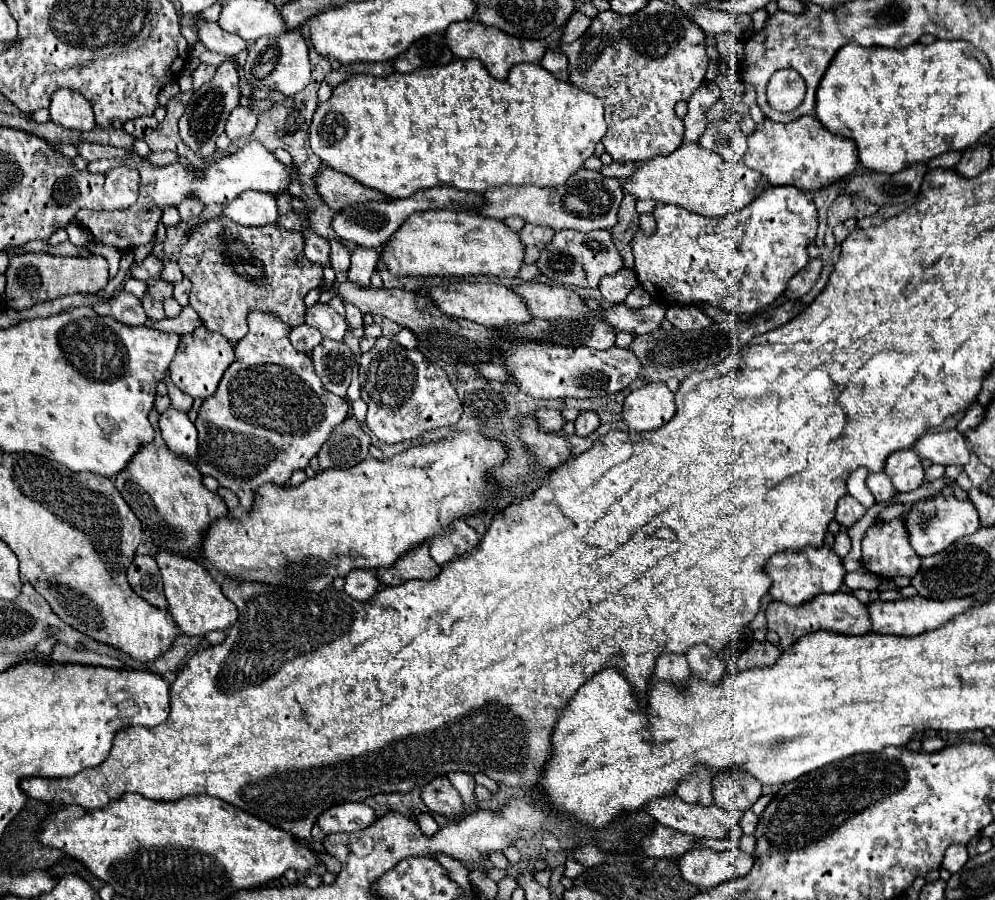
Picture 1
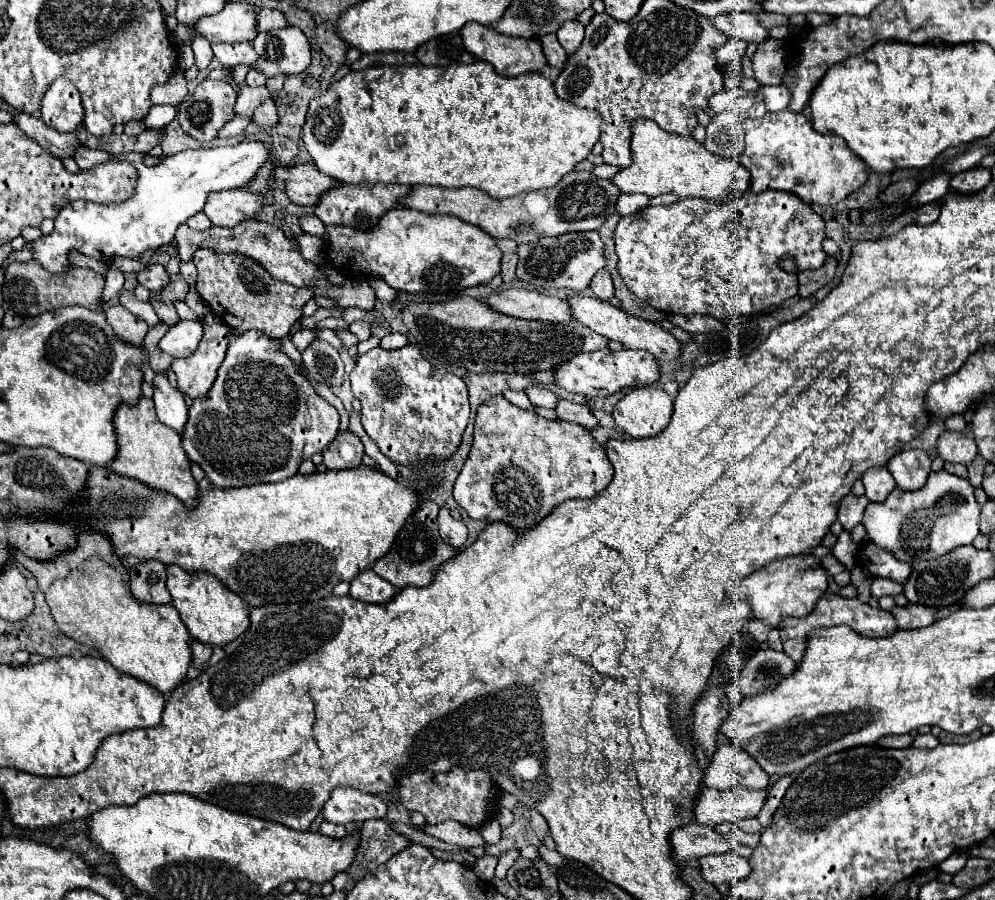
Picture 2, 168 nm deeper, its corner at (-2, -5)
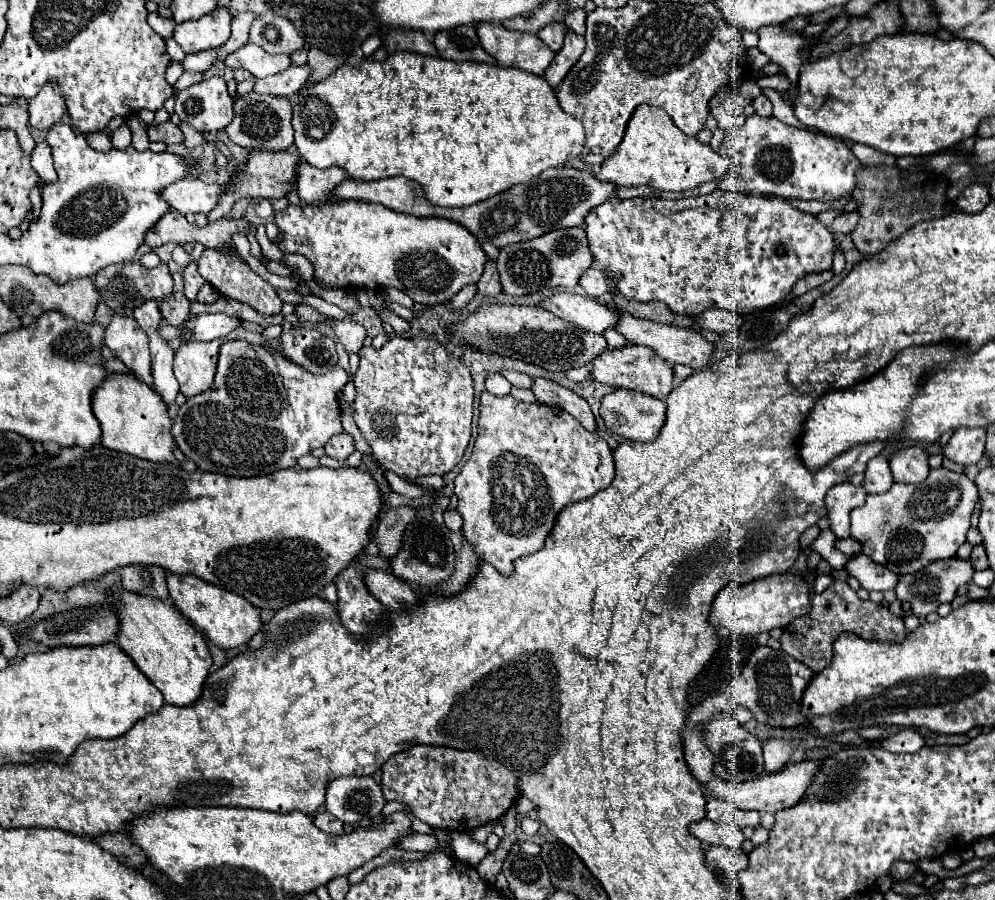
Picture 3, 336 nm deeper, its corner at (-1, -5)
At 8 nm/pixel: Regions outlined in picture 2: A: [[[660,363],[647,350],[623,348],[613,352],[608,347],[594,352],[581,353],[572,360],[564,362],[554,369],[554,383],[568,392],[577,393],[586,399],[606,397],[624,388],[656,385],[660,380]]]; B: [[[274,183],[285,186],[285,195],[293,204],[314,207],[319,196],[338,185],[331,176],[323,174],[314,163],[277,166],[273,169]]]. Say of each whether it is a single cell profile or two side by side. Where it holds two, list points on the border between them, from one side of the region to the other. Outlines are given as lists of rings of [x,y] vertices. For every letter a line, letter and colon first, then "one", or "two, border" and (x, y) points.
A: one
B: one

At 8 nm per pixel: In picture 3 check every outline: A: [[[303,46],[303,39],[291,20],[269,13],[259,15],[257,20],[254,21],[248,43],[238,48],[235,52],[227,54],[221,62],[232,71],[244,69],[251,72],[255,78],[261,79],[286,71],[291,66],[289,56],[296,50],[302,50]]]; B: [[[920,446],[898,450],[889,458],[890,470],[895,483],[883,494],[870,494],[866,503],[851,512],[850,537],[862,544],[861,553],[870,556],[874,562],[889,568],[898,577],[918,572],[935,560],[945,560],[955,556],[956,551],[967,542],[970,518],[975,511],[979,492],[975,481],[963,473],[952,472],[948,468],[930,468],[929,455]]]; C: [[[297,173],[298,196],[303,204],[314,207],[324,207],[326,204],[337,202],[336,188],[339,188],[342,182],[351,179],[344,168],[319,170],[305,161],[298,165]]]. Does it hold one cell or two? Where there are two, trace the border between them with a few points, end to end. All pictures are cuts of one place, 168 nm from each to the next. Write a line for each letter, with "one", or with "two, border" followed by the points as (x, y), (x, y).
A: two, border (249, 42), (258, 45), (269, 53), (288, 56)
B: two, border (931, 469), (920, 483), (895, 482)
C: one

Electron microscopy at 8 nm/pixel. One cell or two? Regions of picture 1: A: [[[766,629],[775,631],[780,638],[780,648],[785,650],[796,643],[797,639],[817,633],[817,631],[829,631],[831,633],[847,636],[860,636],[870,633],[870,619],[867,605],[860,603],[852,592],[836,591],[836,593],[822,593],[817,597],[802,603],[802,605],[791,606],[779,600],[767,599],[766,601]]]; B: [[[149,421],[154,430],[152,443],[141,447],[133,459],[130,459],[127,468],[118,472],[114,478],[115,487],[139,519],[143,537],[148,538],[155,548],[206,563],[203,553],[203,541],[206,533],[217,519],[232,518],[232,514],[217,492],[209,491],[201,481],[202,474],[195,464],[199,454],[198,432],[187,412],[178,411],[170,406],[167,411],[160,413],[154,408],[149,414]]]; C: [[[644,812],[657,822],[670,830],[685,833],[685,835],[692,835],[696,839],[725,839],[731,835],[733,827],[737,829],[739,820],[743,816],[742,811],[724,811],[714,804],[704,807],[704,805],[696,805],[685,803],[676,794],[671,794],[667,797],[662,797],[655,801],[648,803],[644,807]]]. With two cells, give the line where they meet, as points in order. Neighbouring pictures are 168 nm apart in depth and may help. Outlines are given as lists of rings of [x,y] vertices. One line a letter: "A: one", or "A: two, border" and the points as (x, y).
A: one
B: two, border (161, 413), (158, 419), (158, 427), (166, 446), (178, 457), (194, 463)
C: one

